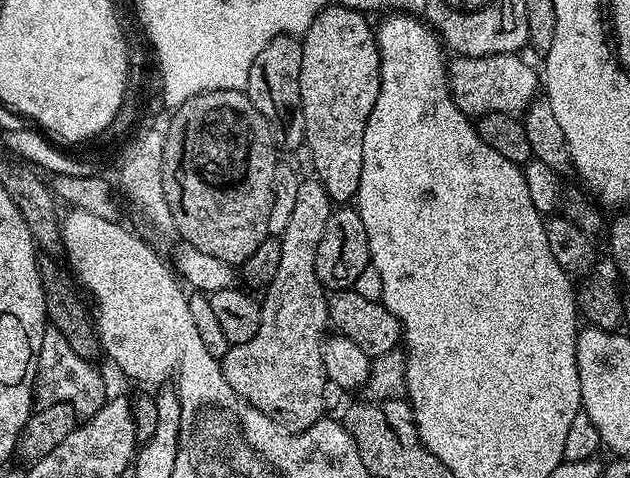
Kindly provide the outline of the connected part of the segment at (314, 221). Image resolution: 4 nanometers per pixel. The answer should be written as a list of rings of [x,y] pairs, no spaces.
[[[316,178],[302,180],[297,189],[295,206],[288,218],[285,230],[279,235],[281,252],[279,253],[279,273],[271,280],[264,292],[265,299],[260,300],[261,324],[251,337],[251,341],[230,346],[225,357],[220,360],[221,371],[225,379],[247,400],[247,402],[267,413],[287,431],[306,431],[326,414],[327,400],[323,393],[325,370],[323,369],[323,336],[329,323],[329,300],[326,288],[322,287],[315,273],[315,253],[319,253],[319,241],[323,241],[323,228],[327,217],[335,209],[332,199]]]

